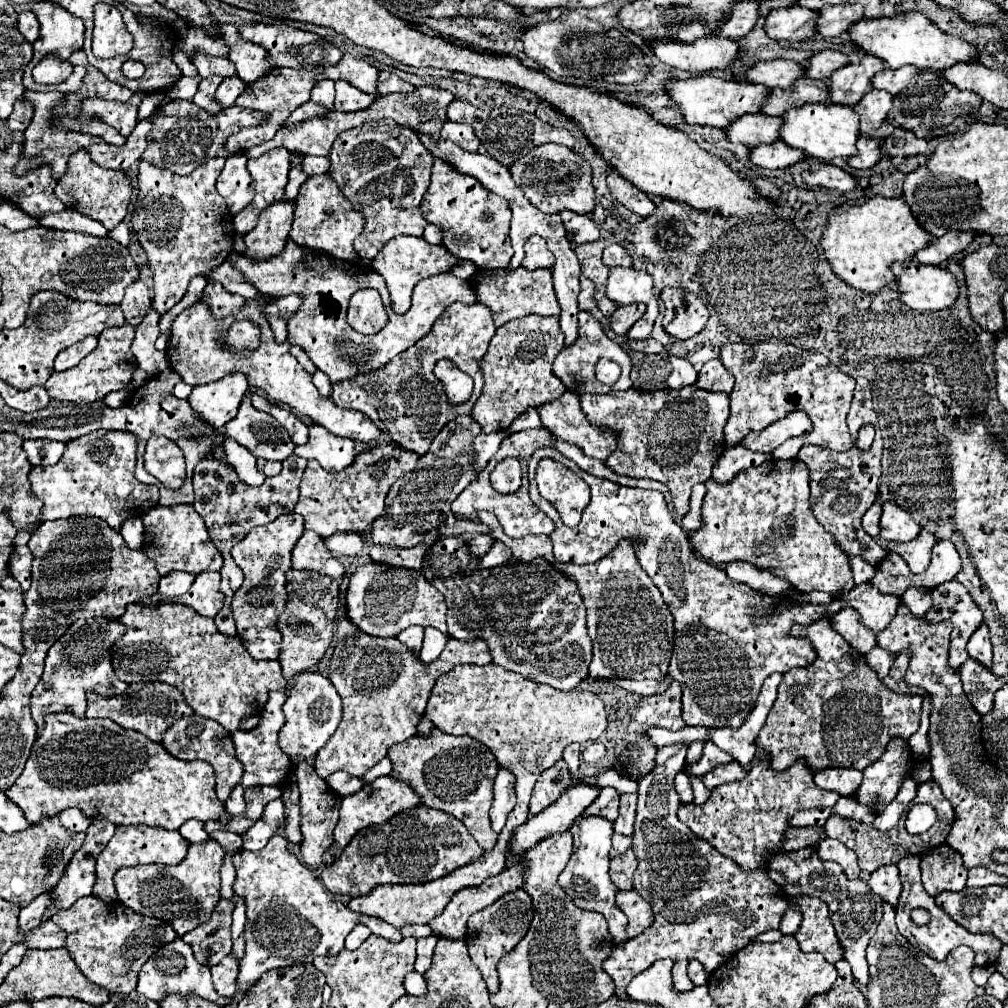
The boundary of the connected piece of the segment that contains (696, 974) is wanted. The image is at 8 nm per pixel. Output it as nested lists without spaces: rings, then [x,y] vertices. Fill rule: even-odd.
[[[691,960],[689,962],[689,980],[695,982],[695,986],[707,984],[707,974],[705,974],[701,962],[697,962],[697,960]]]

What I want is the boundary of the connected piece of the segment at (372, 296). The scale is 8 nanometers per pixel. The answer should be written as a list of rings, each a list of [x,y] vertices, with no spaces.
[[[359,289],[349,302],[347,322],[361,334],[377,334],[387,324],[387,312],[381,306],[377,290]]]

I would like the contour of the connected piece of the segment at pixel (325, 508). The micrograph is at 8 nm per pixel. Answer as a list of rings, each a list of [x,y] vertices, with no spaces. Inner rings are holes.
[[[377,446],[355,458],[351,466],[337,474],[325,472],[319,462],[309,460],[301,480],[299,502],[295,512],[303,516],[305,528],[317,532],[321,538],[329,538],[335,532],[365,532],[375,518],[383,514],[383,500],[389,488],[407,472],[415,470],[419,456],[399,446]]]

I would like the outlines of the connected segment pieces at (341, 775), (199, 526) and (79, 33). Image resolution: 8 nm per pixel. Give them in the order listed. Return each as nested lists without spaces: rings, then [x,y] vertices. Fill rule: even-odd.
[[[333,772],[329,778],[327,778],[329,786],[339,794],[339,796],[349,796],[349,794],[355,794],[363,788],[361,780],[359,778],[353,778],[353,776],[347,776],[345,772]]]
[[[191,504],[155,506],[141,520],[145,524],[143,550],[155,562],[159,576],[167,576],[175,570],[185,570],[191,574],[201,574],[205,570],[221,570],[223,558],[213,546],[203,518],[195,512]]]
[[[35,2],[33,8],[31,8],[31,12],[37,16],[37,20],[39,20],[39,24],[41,24],[41,36],[39,36],[39,40],[33,44],[33,48],[35,48],[33,62],[29,62],[29,66],[25,68],[25,78],[23,78],[25,88],[27,88],[27,90],[35,90],[35,92],[41,92],[41,90],[57,90],[57,92],[67,93],[78,92],[82,84],[78,83],[78,77],[69,76],[64,82],[59,84],[59,86],[43,86],[43,84],[37,84],[37,82],[33,80],[31,70],[33,70],[33,68],[35,68],[47,54],[51,54],[51,52],[57,53],[62,57],[62,60],[68,60],[75,50],[81,50],[81,46],[83,46],[83,30],[85,30],[81,18],[69,14],[65,8],[61,8],[61,6],[53,4],[53,2]]]

